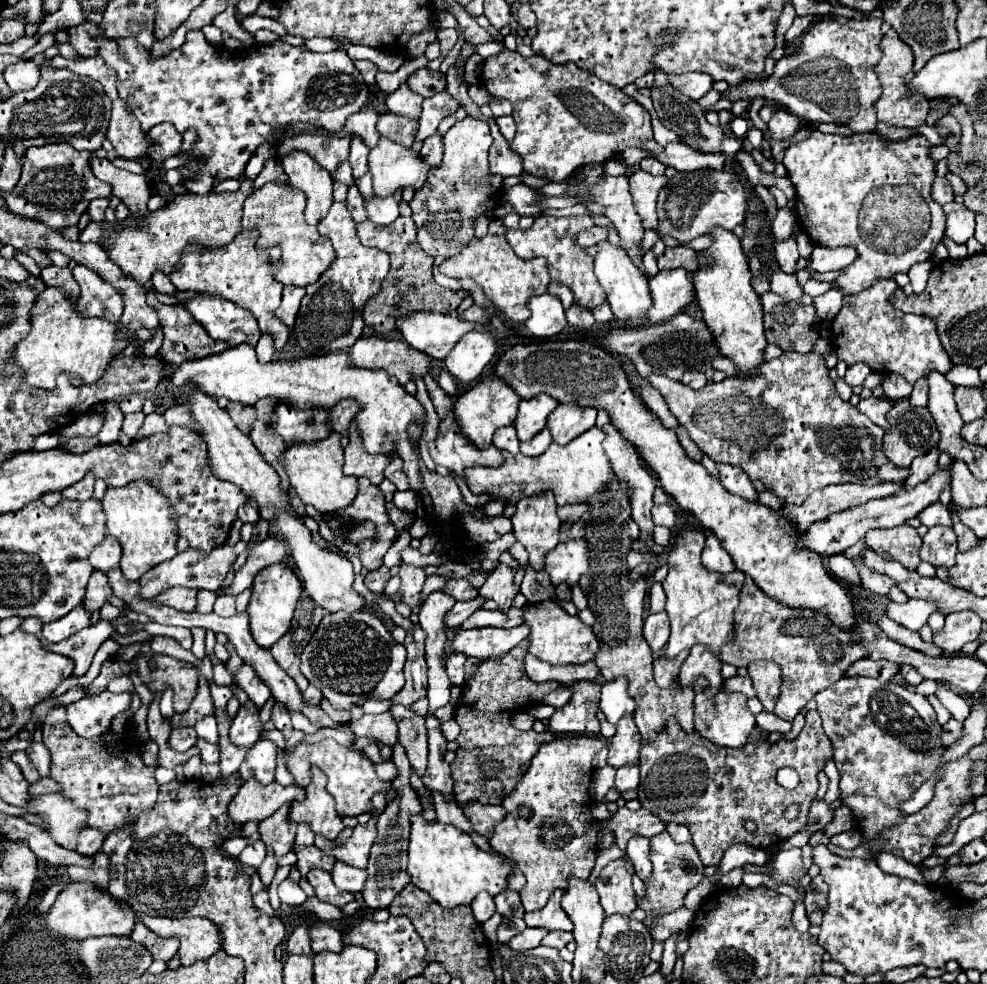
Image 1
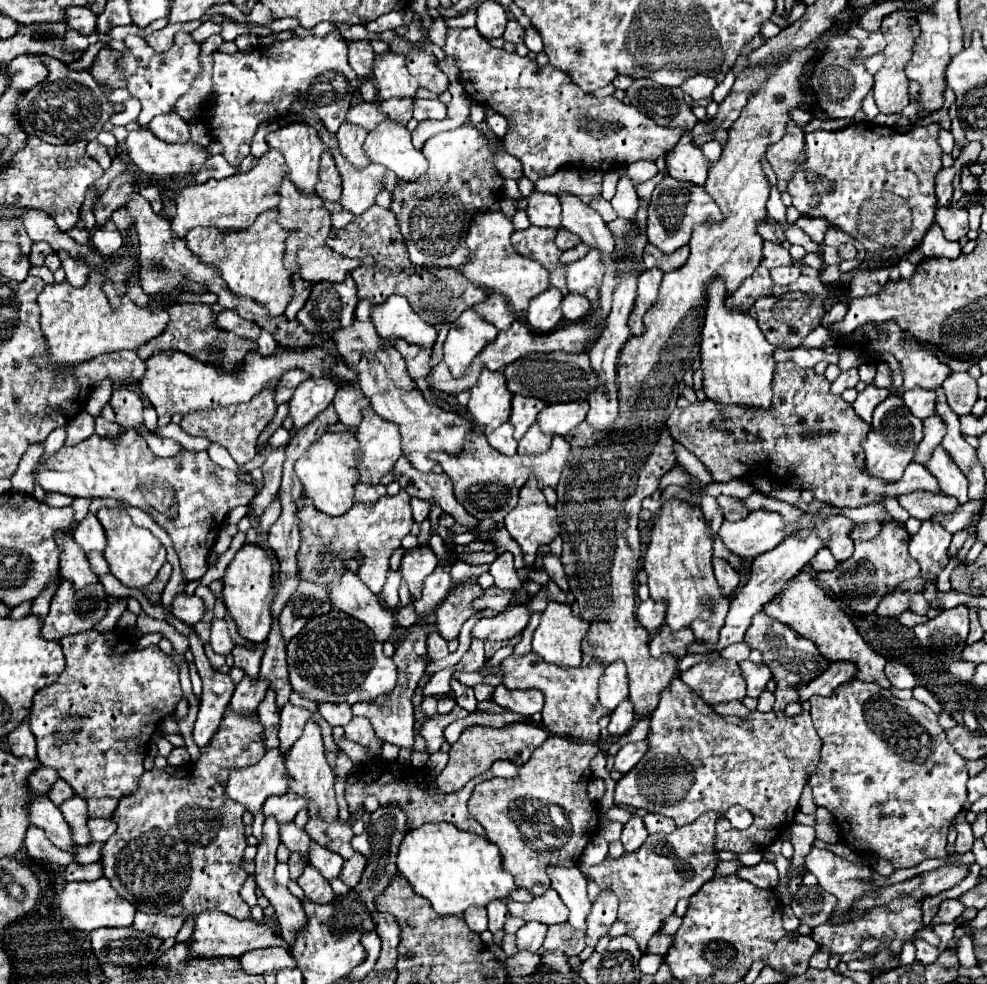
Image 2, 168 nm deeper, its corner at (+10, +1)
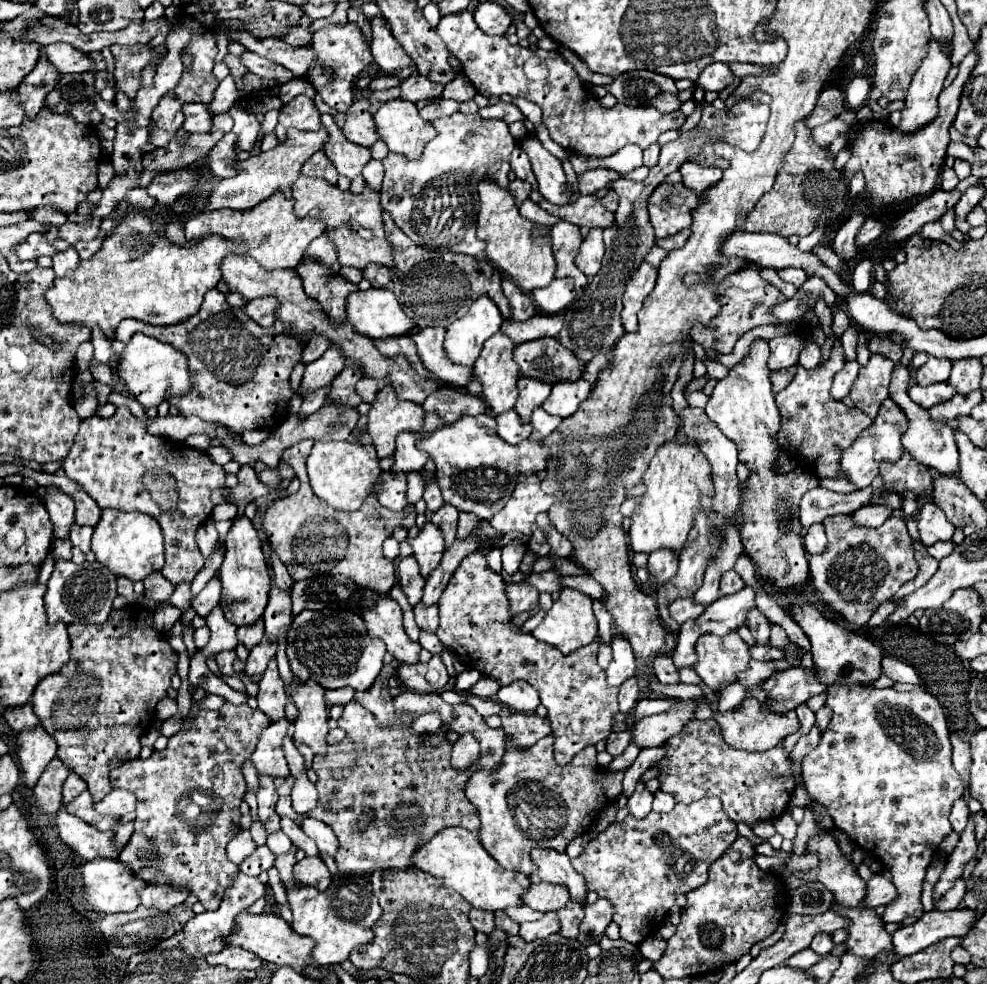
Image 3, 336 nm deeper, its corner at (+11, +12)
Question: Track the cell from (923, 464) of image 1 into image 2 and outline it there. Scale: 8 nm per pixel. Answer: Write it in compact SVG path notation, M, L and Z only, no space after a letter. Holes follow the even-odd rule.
M937 416L925 418L923 426L925 426L925 430L923 430L925 436L923 436L923 440L921 440L921 444L913 456L913 462L917 462L917 464L925 464L931 458L933 450L939 446L941 438L945 436L945 424Z

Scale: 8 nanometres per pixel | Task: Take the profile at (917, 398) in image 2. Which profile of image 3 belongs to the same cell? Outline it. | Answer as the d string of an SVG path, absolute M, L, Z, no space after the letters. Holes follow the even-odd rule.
M948 381L944 383L934 383L928 387L920 387L920 385L912 385L910 387L910 397L922 405L924 409L930 409L938 403L944 403L948 399L952 399L956 395L956 387L952 387Z

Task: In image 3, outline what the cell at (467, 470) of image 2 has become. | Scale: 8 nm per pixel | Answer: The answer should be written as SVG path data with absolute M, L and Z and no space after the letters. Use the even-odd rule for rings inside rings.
M484 413L478 417L464 415L452 425L440 427L428 437L420 437L416 443L436 463L436 481L442 489L444 503L454 505L458 511L476 513L480 519L490 519L496 511L500 511L500 507L510 499L518 475L530 475L530 473L544 471L548 463L548 447L540 445L538 441L534 443L526 439L526 441L520 441L518 445L510 445L504 439L500 439L496 433L496 419L490 413Z

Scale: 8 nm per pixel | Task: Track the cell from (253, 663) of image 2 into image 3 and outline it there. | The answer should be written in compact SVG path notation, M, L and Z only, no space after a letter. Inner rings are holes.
M258 619L252 625L238 627L238 639L246 645L246 649L252 649L256 643L260 643L262 637L264 637L264 621L262 619Z

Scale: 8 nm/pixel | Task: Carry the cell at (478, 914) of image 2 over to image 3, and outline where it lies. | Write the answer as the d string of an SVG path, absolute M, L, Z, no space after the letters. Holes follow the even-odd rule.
M472 909L470 911L470 923L476 931L490 935L494 931L494 913L482 911L482 909Z

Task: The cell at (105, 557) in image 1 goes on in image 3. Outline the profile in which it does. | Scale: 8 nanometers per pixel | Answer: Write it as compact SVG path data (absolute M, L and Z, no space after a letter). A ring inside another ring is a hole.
M82 489L76 491L72 495L72 499L74 499L74 505L76 505L76 523L96 527L96 523L100 519L100 507L96 507L94 499Z

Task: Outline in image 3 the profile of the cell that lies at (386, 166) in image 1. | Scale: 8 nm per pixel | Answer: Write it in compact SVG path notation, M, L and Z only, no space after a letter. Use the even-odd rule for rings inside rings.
M406 99L386 101L374 115L378 135L392 153L402 153L408 159L418 159L424 145L436 135L430 121L424 121L418 107Z

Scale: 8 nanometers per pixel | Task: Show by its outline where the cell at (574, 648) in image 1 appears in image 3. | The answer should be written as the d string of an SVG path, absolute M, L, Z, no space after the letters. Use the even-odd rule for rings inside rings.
M562 589L558 601L554 601L552 609L546 613L544 621L532 631L532 635L556 649L560 649L564 655L596 641L598 637L598 621L592 613L592 599L576 589Z

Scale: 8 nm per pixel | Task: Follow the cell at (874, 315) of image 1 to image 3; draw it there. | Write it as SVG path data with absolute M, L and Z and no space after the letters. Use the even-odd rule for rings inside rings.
M930 357L928 363L916 371L916 383L926 387L926 385L932 385L932 383L948 381L950 369L952 369L952 361L950 359Z

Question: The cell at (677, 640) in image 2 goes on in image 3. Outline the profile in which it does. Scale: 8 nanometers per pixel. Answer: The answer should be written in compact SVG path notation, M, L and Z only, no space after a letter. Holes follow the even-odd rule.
M694 597L676 599L668 609L670 609L670 615L672 615L678 623L684 623L684 621L688 621L688 619L696 619L700 613L704 613L704 605L696 603Z

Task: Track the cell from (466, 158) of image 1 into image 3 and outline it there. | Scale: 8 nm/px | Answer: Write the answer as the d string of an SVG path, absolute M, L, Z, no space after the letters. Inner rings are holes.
M454 113L434 121L436 137L424 147L418 161L388 153L382 181L382 209L420 247L444 249L482 257L486 243L476 235L476 215L480 209L478 183L492 179L508 187L510 155L516 147L508 124L500 119L482 119L478 113Z

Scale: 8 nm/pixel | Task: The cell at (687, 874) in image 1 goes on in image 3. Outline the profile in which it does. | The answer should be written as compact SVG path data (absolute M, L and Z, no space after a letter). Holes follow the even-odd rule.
M704 797L690 805L676 803L670 813L650 811L642 819L628 815L624 821L612 823L586 845L580 857L572 859L572 867L584 875L588 893L596 891L598 897L612 903L620 937L638 945L662 927L678 893L706 883L710 865L736 837L736 823L724 813L720 799Z

